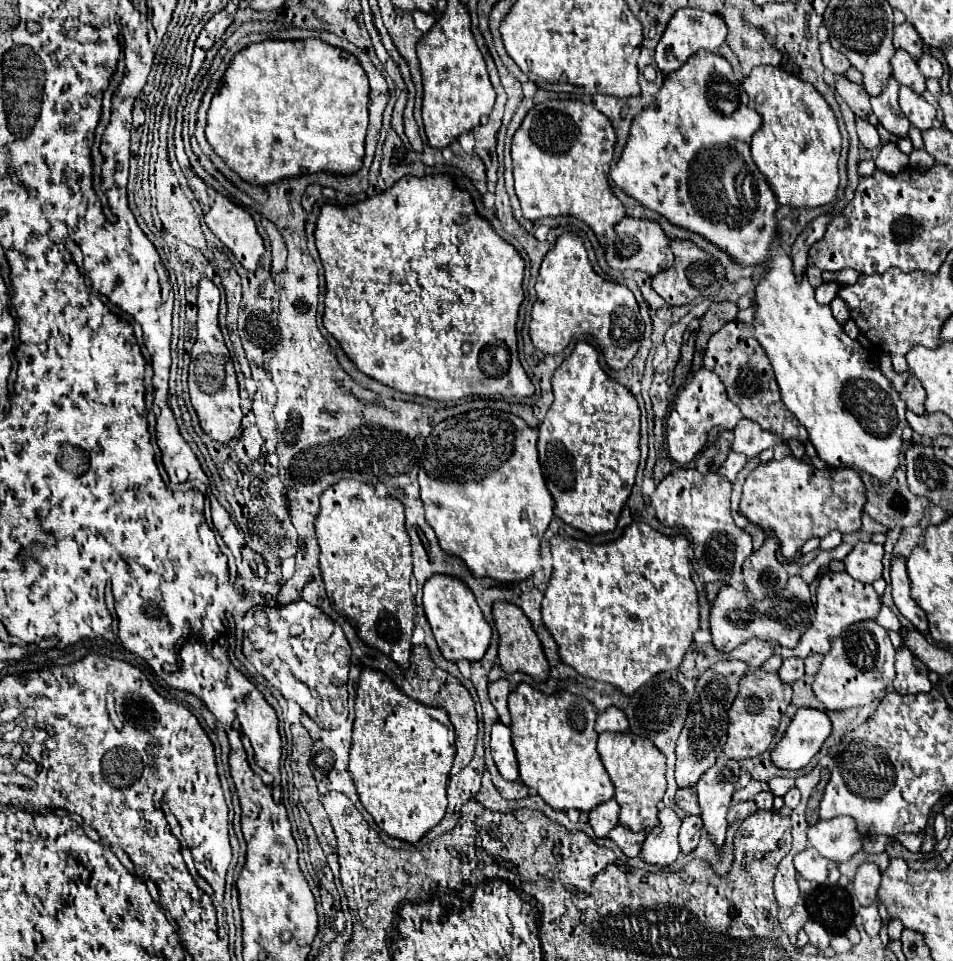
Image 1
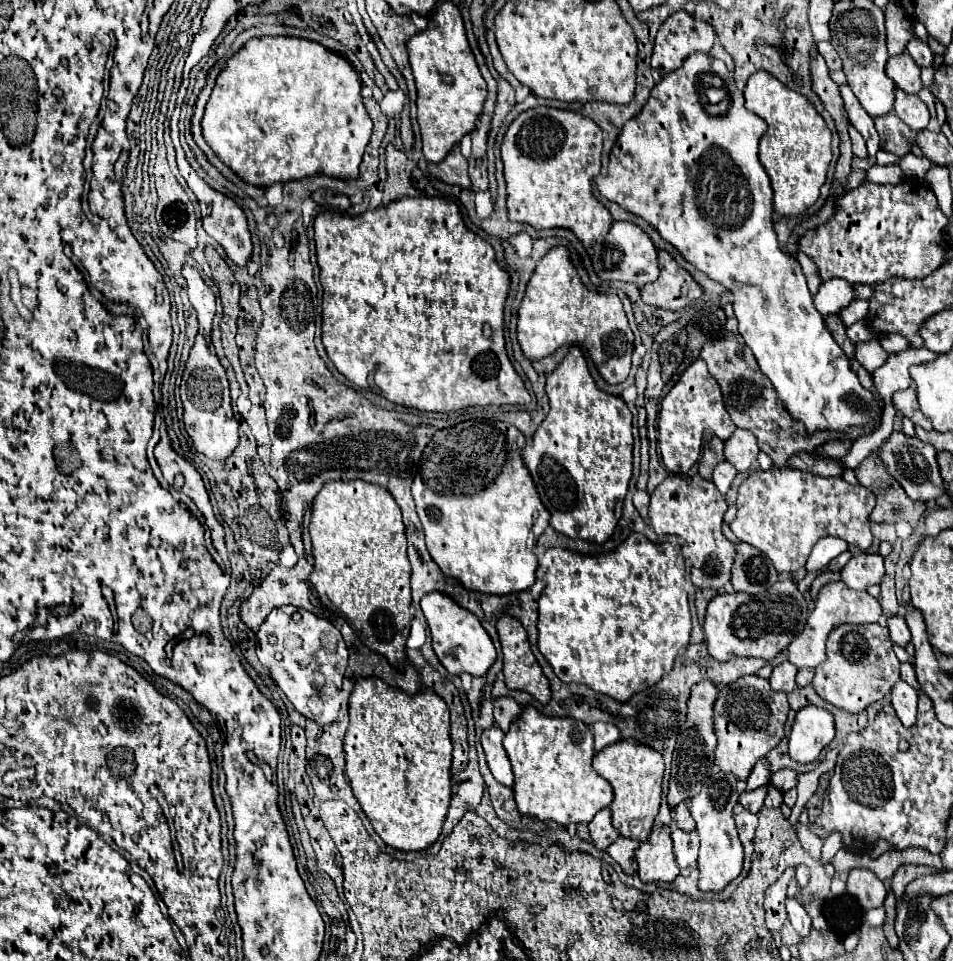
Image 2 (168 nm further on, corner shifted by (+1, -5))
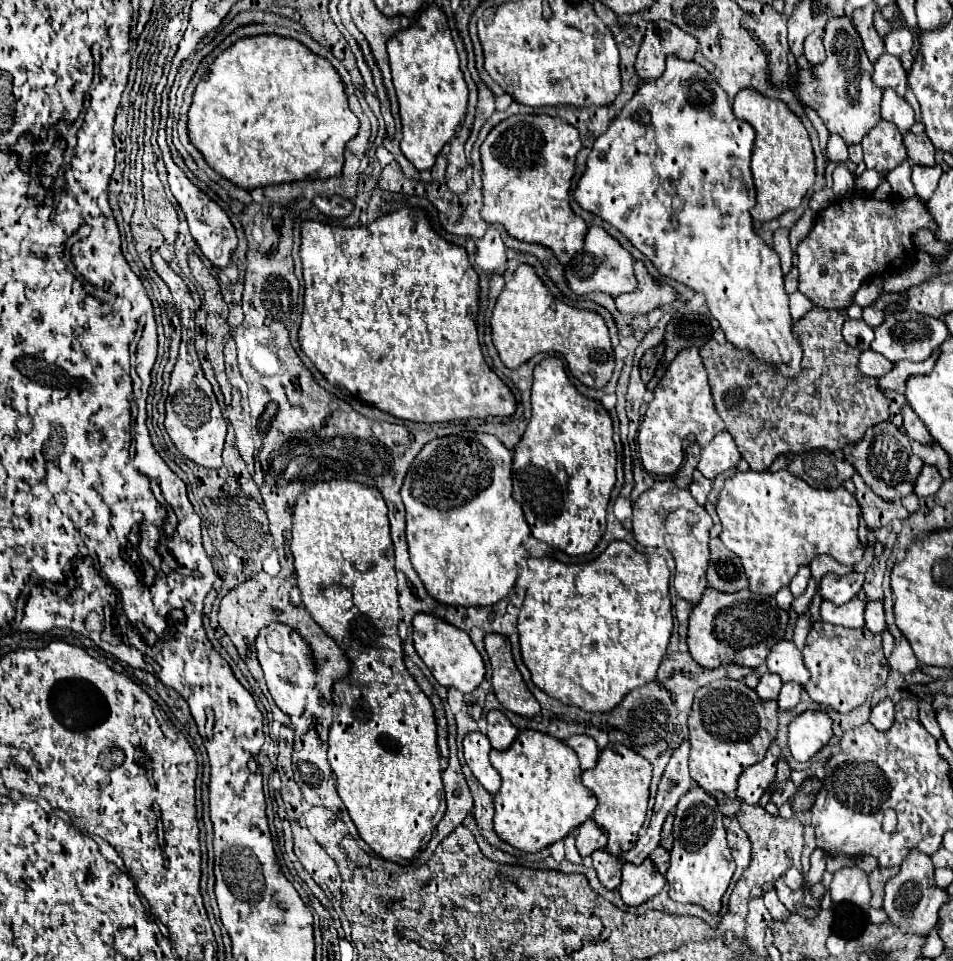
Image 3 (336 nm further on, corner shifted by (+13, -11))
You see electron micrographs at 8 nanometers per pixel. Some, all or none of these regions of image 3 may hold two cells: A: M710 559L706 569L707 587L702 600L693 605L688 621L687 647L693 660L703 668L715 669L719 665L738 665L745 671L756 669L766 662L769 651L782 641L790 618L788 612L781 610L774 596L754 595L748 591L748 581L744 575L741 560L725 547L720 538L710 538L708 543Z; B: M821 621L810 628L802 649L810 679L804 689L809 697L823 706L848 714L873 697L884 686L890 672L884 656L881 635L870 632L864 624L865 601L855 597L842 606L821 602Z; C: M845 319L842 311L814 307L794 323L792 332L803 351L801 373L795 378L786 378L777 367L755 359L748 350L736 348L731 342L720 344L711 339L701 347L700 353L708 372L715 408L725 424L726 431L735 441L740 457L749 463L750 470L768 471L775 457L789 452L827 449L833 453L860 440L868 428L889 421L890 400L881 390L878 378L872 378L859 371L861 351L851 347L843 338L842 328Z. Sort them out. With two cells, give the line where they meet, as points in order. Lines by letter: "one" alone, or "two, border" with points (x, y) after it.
A: two, border (707, 587), (710, 586), (718, 591), (729, 592), (743, 588), (747, 589)
B: two, border (821, 621), (852, 628), (864, 627)
C: one

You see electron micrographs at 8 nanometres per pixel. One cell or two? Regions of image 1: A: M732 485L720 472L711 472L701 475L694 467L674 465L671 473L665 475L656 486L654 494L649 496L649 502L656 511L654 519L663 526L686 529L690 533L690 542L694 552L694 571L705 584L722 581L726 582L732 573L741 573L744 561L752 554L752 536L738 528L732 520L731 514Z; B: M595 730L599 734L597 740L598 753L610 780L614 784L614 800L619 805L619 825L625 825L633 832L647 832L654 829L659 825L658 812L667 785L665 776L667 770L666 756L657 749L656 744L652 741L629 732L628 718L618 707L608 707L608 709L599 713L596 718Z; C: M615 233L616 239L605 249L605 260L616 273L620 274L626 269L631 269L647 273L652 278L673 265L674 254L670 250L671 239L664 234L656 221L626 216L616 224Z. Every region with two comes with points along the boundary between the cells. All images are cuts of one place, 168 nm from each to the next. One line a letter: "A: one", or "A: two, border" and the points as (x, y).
A: one
B: two, border (628, 732), (605, 731), (599, 734)
C: one

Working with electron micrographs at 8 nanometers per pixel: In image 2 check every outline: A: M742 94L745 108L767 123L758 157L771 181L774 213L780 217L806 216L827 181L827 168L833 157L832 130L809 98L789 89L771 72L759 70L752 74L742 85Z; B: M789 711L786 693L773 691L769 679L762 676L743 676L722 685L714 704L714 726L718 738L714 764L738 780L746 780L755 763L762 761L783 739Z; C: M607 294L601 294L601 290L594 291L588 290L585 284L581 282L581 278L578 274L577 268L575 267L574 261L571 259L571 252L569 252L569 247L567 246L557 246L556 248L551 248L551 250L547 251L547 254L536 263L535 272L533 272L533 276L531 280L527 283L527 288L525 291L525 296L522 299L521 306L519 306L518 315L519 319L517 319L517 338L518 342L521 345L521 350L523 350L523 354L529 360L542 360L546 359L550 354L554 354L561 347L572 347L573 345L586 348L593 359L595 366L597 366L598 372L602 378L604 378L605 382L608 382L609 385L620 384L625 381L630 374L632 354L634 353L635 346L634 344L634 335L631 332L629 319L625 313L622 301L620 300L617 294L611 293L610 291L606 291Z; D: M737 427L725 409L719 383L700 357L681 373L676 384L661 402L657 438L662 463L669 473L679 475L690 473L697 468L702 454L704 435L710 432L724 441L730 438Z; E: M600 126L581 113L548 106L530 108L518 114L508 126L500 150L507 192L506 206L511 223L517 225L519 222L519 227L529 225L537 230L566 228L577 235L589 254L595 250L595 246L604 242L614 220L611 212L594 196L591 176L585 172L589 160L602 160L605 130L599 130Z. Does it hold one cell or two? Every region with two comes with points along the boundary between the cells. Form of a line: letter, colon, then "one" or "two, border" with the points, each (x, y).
A: one
B: one
C: one
D: one
E: one

